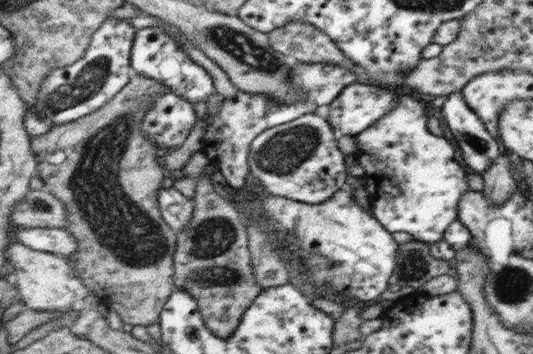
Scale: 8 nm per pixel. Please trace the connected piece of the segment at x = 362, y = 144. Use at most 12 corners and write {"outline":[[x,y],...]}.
{"outline":[[409,96],[355,135],[390,233],[444,240],[470,191]]}

